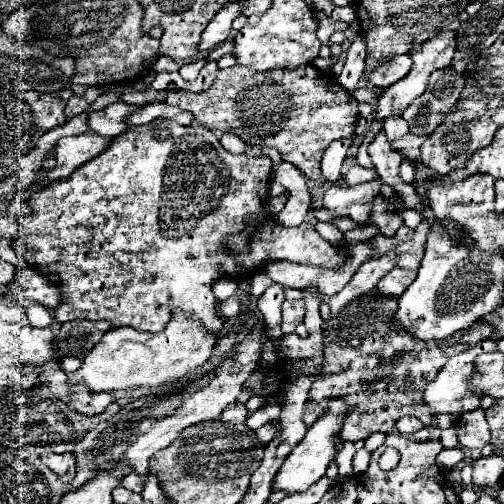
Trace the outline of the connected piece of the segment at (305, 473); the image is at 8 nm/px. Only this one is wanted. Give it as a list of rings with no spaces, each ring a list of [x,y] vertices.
[[[343,398],[329,400],[325,414],[319,416],[319,418],[307,428],[307,434],[303,436],[303,440],[301,440],[301,442],[291,450],[291,454],[285,458],[281,470],[279,470],[277,476],[275,476],[273,488],[287,490],[289,494],[293,494],[293,492],[303,492],[303,490],[307,490],[313,482],[317,482],[321,476],[325,476],[327,464],[337,456],[335,438],[339,436],[345,418],[347,418],[347,402],[345,402]]]

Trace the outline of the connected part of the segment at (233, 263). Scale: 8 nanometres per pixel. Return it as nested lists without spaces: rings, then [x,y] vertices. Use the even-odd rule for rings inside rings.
[[[157,118],[151,124],[145,126],[135,126],[125,130],[123,134],[115,136],[111,140],[111,144],[97,154],[95,158],[91,158],[89,162],[85,162],[83,166],[79,166],[69,178],[65,180],[57,180],[51,182],[47,186],[43,186],[41,190],[33,192],[29,198],[29,206],[33,208],[33,212],[29,216],[25,216],[21,220],[21,240],[23,244],[15,244],[13,248],[15,252],[21,256],[21,260],[33,268],[37,268],[41,274],[45,274],[53,284],[57,284],[57,288],[61,290],[61,306],[55,310],[55,320],[57,322],[69,322],[75,318],[87,318],[87,320],[107,320],[113,328],[121,328],[121,326],[129,326],[141,332],[159,332],[167,326],[167,322],[171,320],[171,314],[175,308],[183,310],[187,316],[197,316],[203,326],[207,328],[207,332],[217,332],[223,328],[223,320],[215,318],[215,304],[217,298],[213,294],[213,282],[219,278],[231,278],[235,282],[245,282],[251,280],[253,274],[263,268],[267,262],[273,260],[287,260],[287,262],[295,262],[295,264],[307,264],[307,266],[321,266],[321,268],[335,268],[345,260],[345,248],[343,246],[333,246],[329,242],[325,242],[311,224],[303,222],[297,228],[285,228],[283,224],[275,222],[275,220],[255,220],[253,226],[249,226],[245,222],[245,216],[251,214],[259,214],[263,216],[263,210],[269,202],[269,184],[271,184],[271,158],[259,156],[259,158],[249,158],[245,154],[231,154],[227,152],[221,144],[219,138],[213,130],[207,130],[199,124],[191,124],[191,126],[179,126],[171,120],[165,118]],[[241,232],[249,232],[249,250],[247,252],[231,252],[225,250],[223,240],[227,236],[237,236]]]

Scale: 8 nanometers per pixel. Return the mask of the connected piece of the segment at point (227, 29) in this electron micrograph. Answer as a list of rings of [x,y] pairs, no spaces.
[[[227,4],[227,8],[223,8],[213,20],[211,24],[205,28],[203,38],[199,42],[199,52],[209,52],[211,48],[215,48],[217,44],[225,42],[231,34],[231,22],[241,14],[241,6],[235,4]]]

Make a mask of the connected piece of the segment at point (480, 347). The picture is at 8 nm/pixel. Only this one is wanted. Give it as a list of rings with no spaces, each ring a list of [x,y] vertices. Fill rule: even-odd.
[[[483,340],[471,350],[459,352],[449,358],[449,362],[437,372],[437,376],[427,382],[423,392],[423,402],[435,414],[453,414],[461,416],[479,406],[475,392],[467,392],[467,376],[471,376],[471,364],[479,352],[497,350],[493,340]]]

